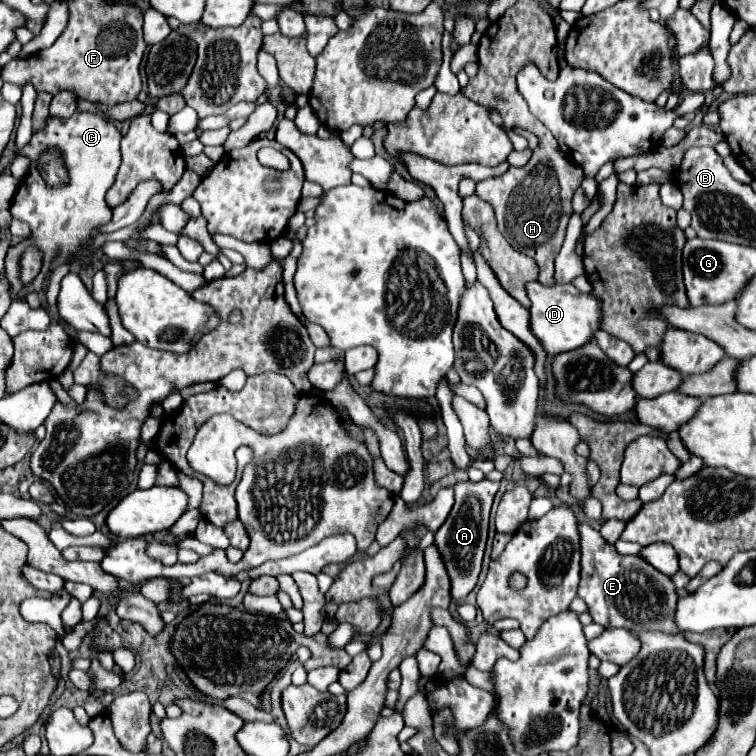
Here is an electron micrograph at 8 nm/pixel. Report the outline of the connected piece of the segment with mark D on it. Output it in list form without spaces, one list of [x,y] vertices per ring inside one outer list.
[[[534,280],[528,282],[526,292],[530,298],[532,334],[540,340],[542,348],[550,356],[584,346],[600,324],[600,302],[592,294],[580,294],[572,284],[544,286],[538,280]]]

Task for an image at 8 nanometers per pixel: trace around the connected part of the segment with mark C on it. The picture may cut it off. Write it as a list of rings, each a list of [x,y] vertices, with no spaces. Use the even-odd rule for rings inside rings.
[[[76,112],[76,114],[74,114],[74,116],[70,116],[68,120],[60,120],[58,116],[50,116],[50,118],[46,120],[44,128],[40,128],[40,132],[34,132],[34,134],[32,134],[32,140],[30,140],[24,148],[16,148],[16,154],[18,154],[18,156],[26,156],[26,158],[30,158],[30,160],[32,160],[32,166],[30,166],[30,172],[20,180],[20,184],[18,184],[18,188],[16,188],[16,196],[14,196],[14,202],[12,202],[12,206],[10,206],[10,214],[12,214],[12,218],[18,218],[18,220],[22,220],[22,222],[28,222],[28,226],[30,226],[30,230],[32,230],[32,240],[30,240],[30,244],[36,246],[36,248],[40,248],[40,252],[44,252],[44,264],[42,264],[42,268],[40,268],[40,272],[38,272],[36,280],[32,280],[32,284],[26,287],[20,281],[20,256],[25,249],[21,249],[21,246],[20,248],[17,248],[19,244],[15,246],[16,248],[9,248],[8,256],[6,256],[6,276],[8,276],[10,284],[12,284],[12,288],[10,288],[10,292],[12,292],[12,299],[24,301],[24,296],[28,292],[40,292],[40,290],[42,290],[42,282],[46,280],[46,276],[48,276],[48,272],[50,272],[52,262],[54,262],[54,260],[58,260],[58,258],[56,258],[56,252],[60,252],[60,260],[76,258],[76,256],[82,252],[82,244],[84,244],[90,236],[94,236],[94,234],[96,234],[96,228],[98,228],[100,224],[106,224],[106,222],[110,220],[112,210],[108,208],[108,204],[106,204],[104,196],[106,196],[108,188],[114,184],[116,174],[118,174],[118,168],[120,168],[120,140],[122,140],[122,134],[120,134],[120,130],[110,122],[110,118],[106,118],[106,116],[102,116],[102,114],[96,114],[96,112]],[[46,148],[60,148],[60,150],[62,150],[62,154],[64,154],[64,162],[66,162],[66,168],[68,168],[68,174],[70,174],[70,184],[68,184],[66,188],[60,188],[60,190],[56,190],[56,188],[46,188],[46,186],[44,186],[44,180],[40,178],[38,170],[34,168],[34,162],[38,160],[40,152],[42,152],[42,150],[46,150]]]

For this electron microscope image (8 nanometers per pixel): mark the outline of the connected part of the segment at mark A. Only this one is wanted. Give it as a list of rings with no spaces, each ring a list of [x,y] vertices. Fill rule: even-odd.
[[[490,480],[456,484],[454,486],[456,504],[454,504],[448,520],[436,532],[434,544],[444,560],[444,566],[450,576],[450,584],[452,584],[452,588],[450,588],[452,600],[456,600],[456,602],[464,600],[478,582],[482,556],[484,556],[484,548],[486,548],[486,538],[488,538],[488,516],[490,516],[490,508],[492,508],[492,500],[494,500],[496,492],[498,492],[498,482],[490,482]]]

